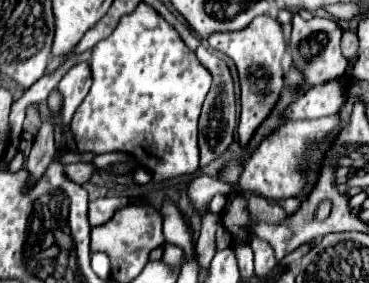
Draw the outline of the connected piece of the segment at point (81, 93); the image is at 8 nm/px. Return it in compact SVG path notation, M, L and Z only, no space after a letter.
M86 62L84 64L76 64L74 68L70 68L66 72L66 76L60 80L56 90L62 96L62 106L60 106L60 114L58 114L62 130L68 128L76 108L82 104L84 96L88 94L90 84L92 84L92 74L90 74L90 68L88 68Z

